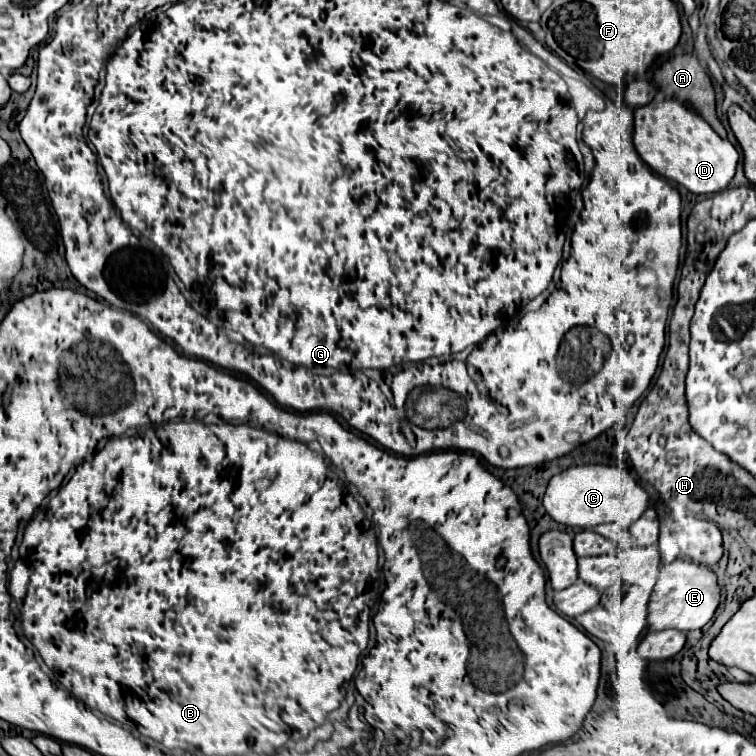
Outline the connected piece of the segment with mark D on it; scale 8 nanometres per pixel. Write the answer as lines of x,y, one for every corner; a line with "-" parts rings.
656,98
652,104
634,110
633,144
656,174
674,180
694,194
714,194
727,188
738,164
738,152
728,140
722,140
702,116
668,98

